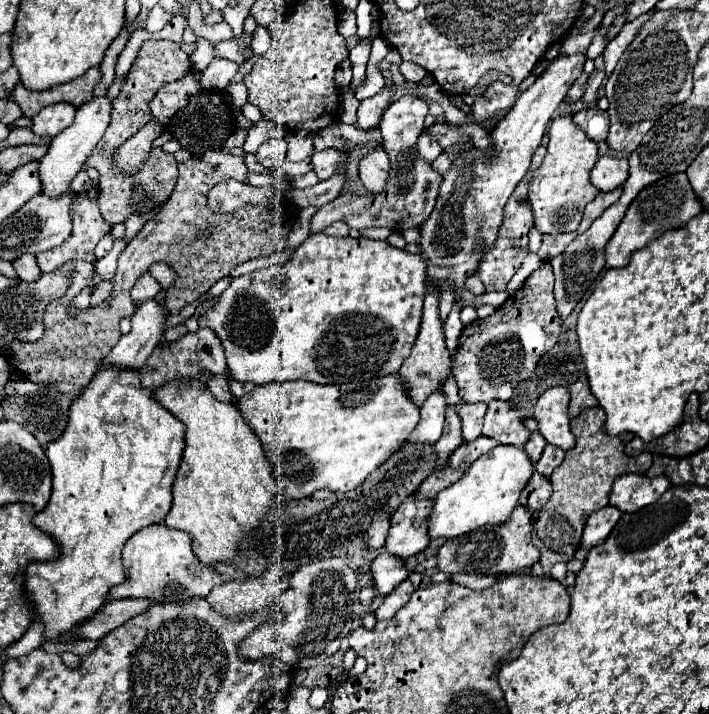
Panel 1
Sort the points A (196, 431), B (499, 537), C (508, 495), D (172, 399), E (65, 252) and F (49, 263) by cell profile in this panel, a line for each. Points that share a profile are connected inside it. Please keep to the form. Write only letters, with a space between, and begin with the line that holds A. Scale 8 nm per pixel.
A D
B
C
E F

